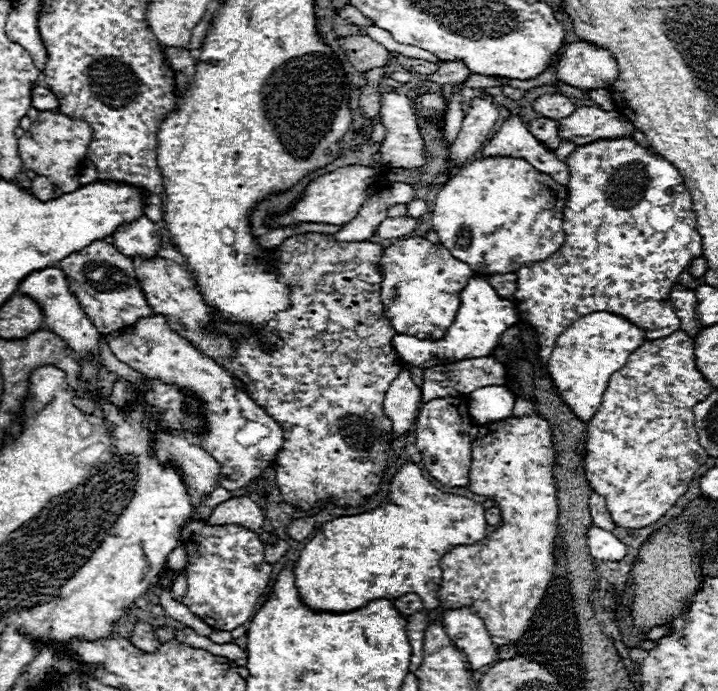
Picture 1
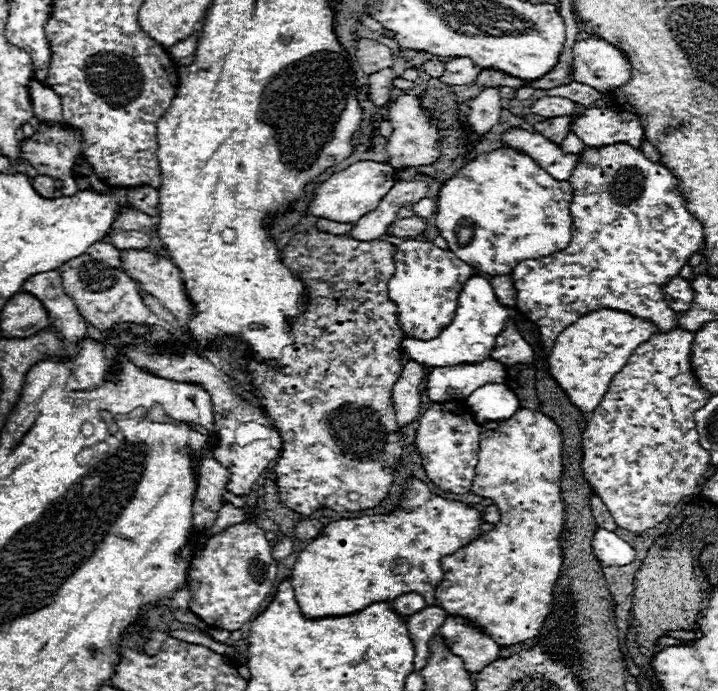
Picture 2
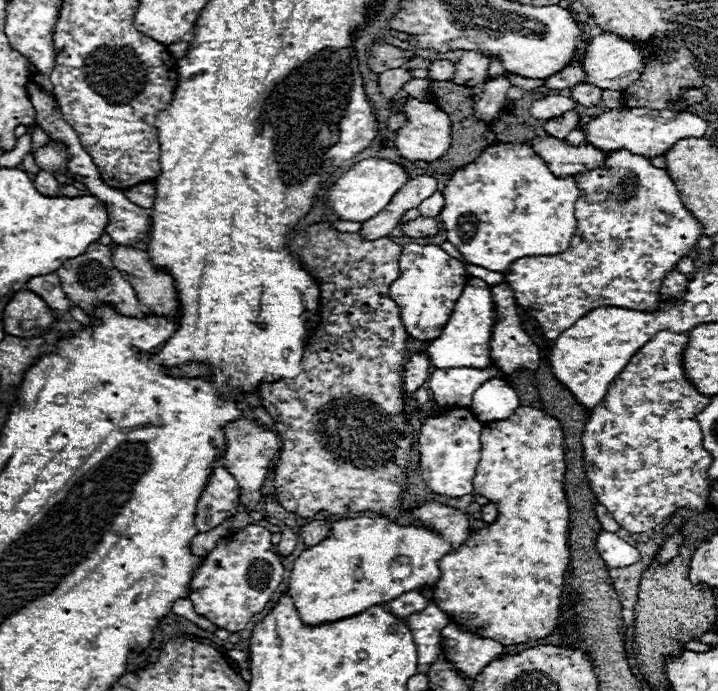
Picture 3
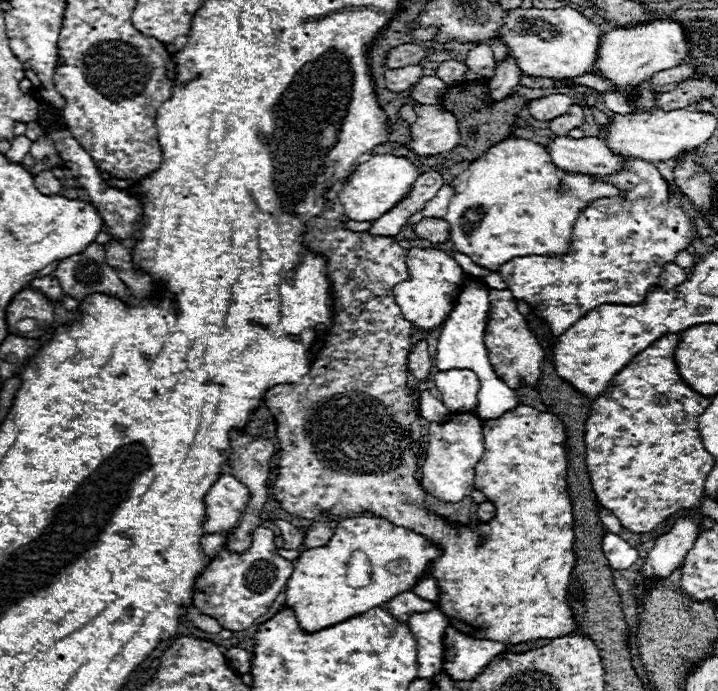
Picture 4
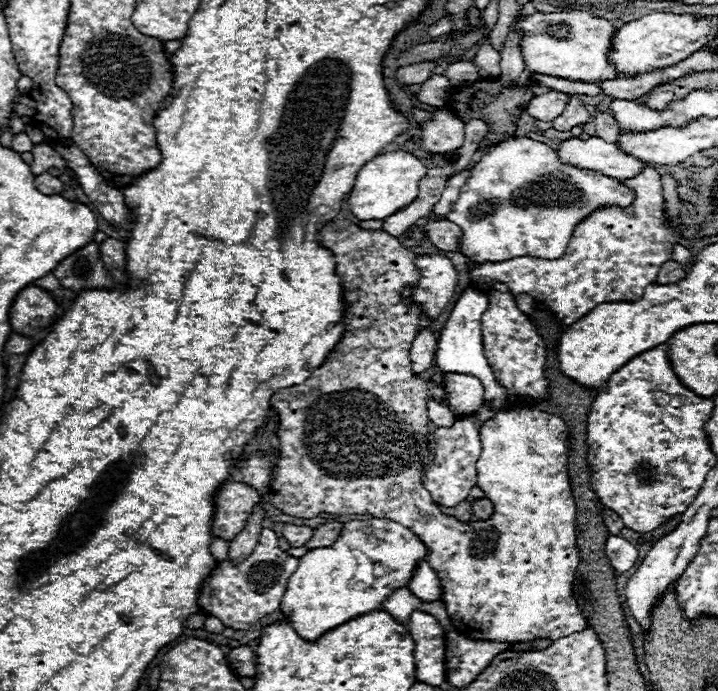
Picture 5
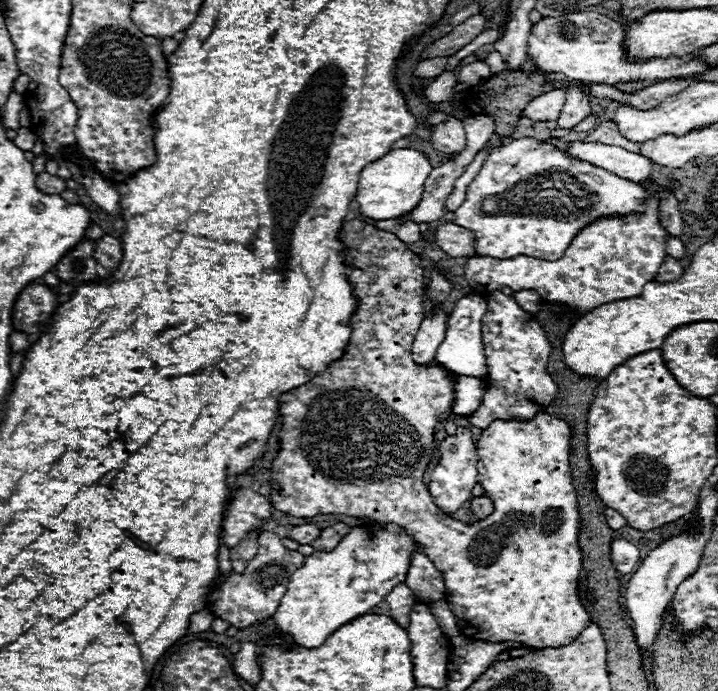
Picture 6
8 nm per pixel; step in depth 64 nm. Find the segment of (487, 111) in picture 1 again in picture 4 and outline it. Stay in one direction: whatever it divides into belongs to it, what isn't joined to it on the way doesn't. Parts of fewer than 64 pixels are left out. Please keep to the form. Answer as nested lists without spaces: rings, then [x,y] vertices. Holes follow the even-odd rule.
[[[504,56],[504,60],[498,64],[496,74],[490,78],[490,96],[492,100],[502,100],[512,92],[512,88],[520,82],[520,68],[512,56]]]

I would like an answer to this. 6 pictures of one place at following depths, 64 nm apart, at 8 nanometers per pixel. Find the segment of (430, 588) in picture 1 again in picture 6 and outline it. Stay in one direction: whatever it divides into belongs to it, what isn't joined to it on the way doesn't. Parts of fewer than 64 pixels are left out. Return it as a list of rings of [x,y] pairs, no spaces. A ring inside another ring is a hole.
[[[372,524],[368,528],[354,526],[342,544],[332,552],[314,552],[306,558],[304,566],[292,574],[288,592],[282,596],[280,606],[274,614],[276,630],[290,634],[296,646],[316,648],[346,622],[366,614],[400,582],[406,580],[410,554],[414,540],[404,534],[398,526]],[[350,560],[364,562],[370,568],[370,578],[352,578]]]

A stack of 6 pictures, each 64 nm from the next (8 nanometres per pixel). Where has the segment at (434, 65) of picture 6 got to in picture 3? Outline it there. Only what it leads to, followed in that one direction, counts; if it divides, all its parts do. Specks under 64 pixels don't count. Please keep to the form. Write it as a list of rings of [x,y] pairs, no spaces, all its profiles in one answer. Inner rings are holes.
[[[394,68],[394,70],[386,70],[386,72],[378,74],[380,90],[388,98],[392,98],[396,92],[400,92],[408,80],[412,80],[412,70],[404,70],[404,68]]]

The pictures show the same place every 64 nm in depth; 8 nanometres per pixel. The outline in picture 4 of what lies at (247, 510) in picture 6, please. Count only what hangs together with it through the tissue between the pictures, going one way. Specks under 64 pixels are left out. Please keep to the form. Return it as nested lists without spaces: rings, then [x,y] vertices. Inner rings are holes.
[[[224,474],[212,486],[212,490],[208,490],[204,502],[208,504],[204,530],[208,534],[230,534],[244,516],[244,510],[250,502],[250,490],[234,476]]]

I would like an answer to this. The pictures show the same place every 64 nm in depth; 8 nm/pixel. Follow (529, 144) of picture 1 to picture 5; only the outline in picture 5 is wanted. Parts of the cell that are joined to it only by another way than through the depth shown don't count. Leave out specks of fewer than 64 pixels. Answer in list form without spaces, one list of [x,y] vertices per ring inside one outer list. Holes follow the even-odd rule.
[[[600,138],[564,140],[558,152],[560,160],[568,160],[568,164],[576,164],[578,168],[592,168],[596,172],[604,172],[606,176],[616,176],[618,180],[632,178],[644,168],[640,158],[622,152],[616,148],[616,144],[608,144]]]

